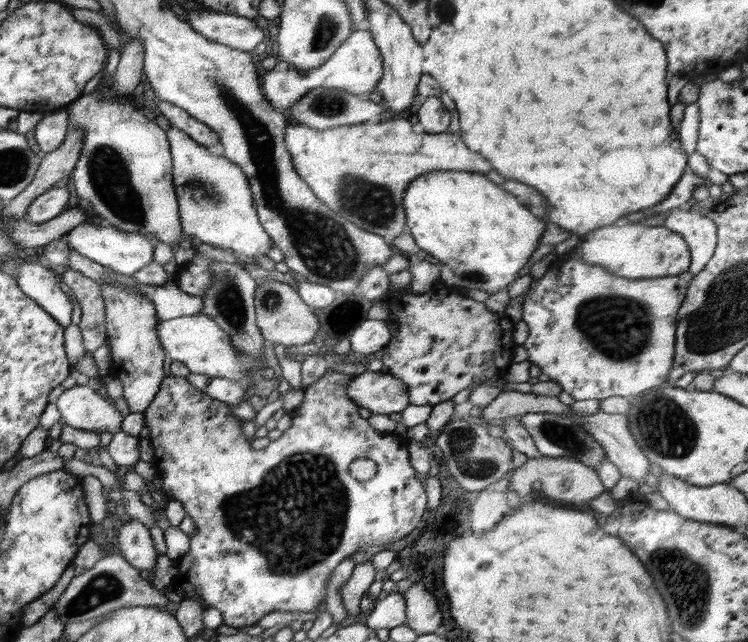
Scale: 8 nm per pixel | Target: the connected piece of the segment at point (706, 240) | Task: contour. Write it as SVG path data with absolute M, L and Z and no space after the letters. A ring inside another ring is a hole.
M679 207L668 211L662 224L684 238L691 252L690 274L702 272L717 244L717 226L705 212Z

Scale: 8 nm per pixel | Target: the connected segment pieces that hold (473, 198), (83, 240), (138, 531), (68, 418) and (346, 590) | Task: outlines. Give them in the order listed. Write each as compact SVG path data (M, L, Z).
M432 171L416 178L406 188L402 205L416 244L445 264L447 272L439 275L439 282L488 294L496 294L514 284L540 245L546 220L532 215L517 196L492 183L482 173Z
M89 222L82 223L68 231L67 242L72 249L82 253L82 256L89 258L94 264L102 264L114 272L128 276L136 274L140 268L148 266L148 263L153 261L156 245L148 234L124 232L112 225L92 225Z
M132 519L131 522L122 523L119 531L118 546L122 556L134 568L154 572L159 554L150 529Z
M83 381L64 390L55 406L61 413L61 420L71 428L113 435L121 431L122 414Z
M370 562L355 565L352 576L339 589L340 598L349 614L349 621L361 618L360 602L364 593L374 582L375 572L376 570Z

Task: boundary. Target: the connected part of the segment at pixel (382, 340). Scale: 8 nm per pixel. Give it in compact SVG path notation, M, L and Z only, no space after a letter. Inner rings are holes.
M367 318L362 321L349 338L351 350L367 355L384 349L393 336L388 325L386 320Z

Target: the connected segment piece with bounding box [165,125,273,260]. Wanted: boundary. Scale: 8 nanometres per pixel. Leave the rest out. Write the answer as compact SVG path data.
M174 125L165 130L170 144L172 156L172 183L179 206L181 229L184 234L198 237L202 243L207 243L222 250L232 252L242 259L249 259L253 256L266 256L272 248L272 237L266 233L259 216L256 212L253 196L250 191L250 184L242 170L242 167L224 157L216 149L207 148L201 145L188 134Z

